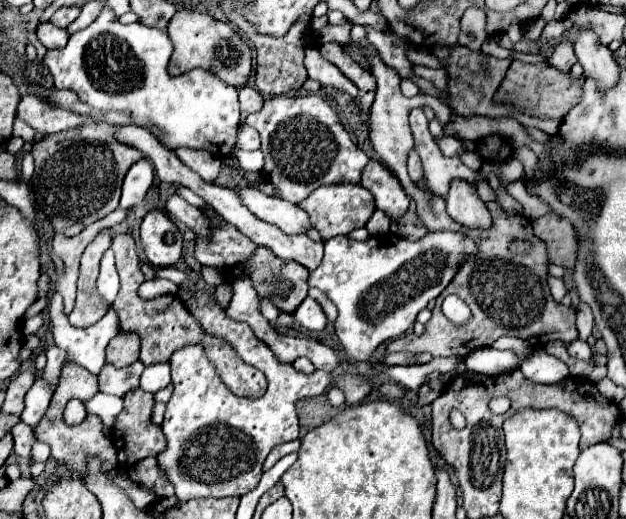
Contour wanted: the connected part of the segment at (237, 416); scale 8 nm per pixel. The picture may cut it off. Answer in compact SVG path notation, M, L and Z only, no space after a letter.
M192 291L196 299L184 303L190 313L200 321L206 333L226 339L244 363L266 373L268 391L260 399L238 397L220 381L214 365L206 359L202 345L178 349L170 359L174 393L166 405L162 423L168 447L158 455L158 463L168 473L178 501L230 495L240 497L258 485L268 453L284 441L298 439L300 425L296 401L322 395L330 387L332 375L328 371L306 375L296 371L290 363L278 361L268 345L252 333L248 323L232 321L206 291Z

